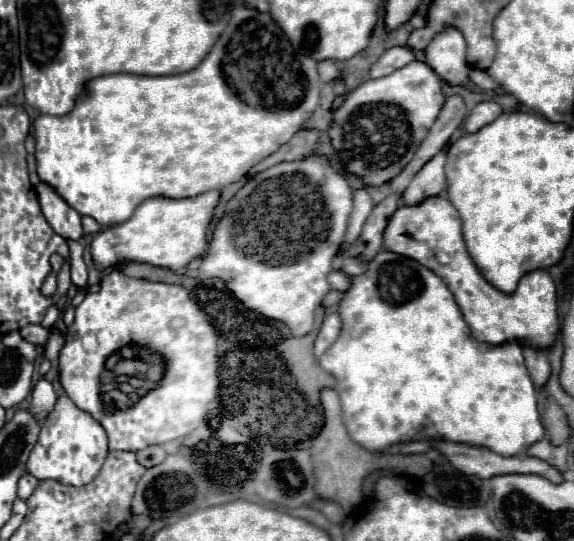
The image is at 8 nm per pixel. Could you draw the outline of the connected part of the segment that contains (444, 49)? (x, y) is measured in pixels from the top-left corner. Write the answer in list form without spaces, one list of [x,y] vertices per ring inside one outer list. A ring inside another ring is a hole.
[[[449,27],[441,31],[425,49],[427,65],[449,85],[467,85],[471,67],[465,61],[465,39]]]

